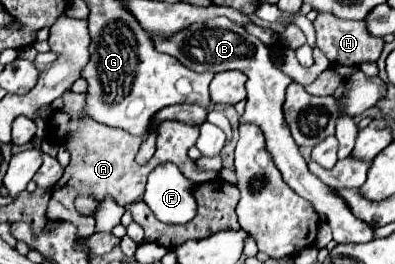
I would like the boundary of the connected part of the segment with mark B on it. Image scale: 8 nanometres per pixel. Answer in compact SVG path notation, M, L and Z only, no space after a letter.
M213 18L205 24L193 24L191 28L185 28L185 32L179 32L177 36L171 36L169 40L155 36L153 38L159 52L167 52L175 56L183 66L189 66L189 70L195 72L221 72L221 70L241 70L247 74L247 108L241 116L241 123L257 124L265 134L267 150L271 152L279 172L283 174L283 180L305 200L313 204L313 208L321 214L325 214L327 224L333 230L335 242L371 242L375 238L375 226L367 224L365 220L357 218L347 202L337 196L333 188L323 184L317 176L313 176L307 170L307 162L301 156L283 116L283 102L285 102L285 88L293 82L287 74L283 74L271 60L269 48L257 40L255 36L247 34L243 26L233 24L227 18Z

